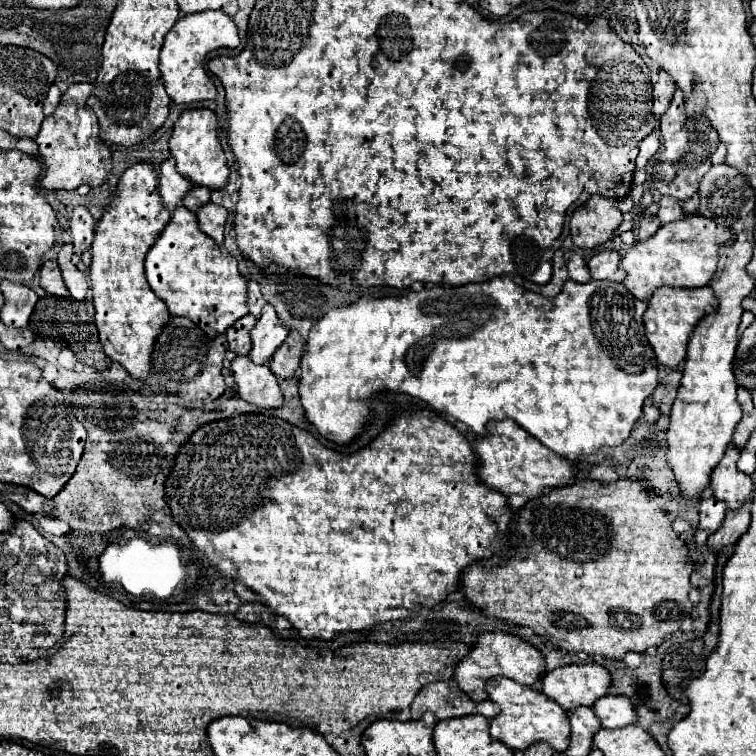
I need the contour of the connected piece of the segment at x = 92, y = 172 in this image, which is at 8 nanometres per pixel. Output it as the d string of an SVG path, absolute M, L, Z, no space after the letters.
M74 83L61 96L50 117L44 117L42 129L36 137L38 155L46 165L40 175L40 187L44 189L78 189L80 185L98 187L110 175L110 149L98 139L98 121L94 111L87 105L94 83Z

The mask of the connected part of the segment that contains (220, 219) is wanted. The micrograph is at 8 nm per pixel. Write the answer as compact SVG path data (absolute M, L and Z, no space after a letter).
M206 203L200 205L200 209L196 209L196 217L200 223L200 229L210 235L218 245L222 245L224 241L224 223L228 211L216 203Z

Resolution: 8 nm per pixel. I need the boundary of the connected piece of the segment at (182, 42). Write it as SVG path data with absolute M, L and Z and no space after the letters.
M202 11L196 15L184 15L176 21L164 39L160 51L160 71L168 97L172 103L194 103L216 97L214 81L206 73L206 57L218 47L238 47L238 29L234 21L222 11Z

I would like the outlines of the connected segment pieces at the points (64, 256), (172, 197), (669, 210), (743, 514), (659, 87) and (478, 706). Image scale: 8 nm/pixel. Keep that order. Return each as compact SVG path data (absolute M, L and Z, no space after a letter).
M64 245L58 253L58 265L60 265L60 271L62 271L62 277L64 277L64 283L70 291L70 297L76 299L76 301L84 301L86 299L86 291L88 291L88 281L84 277L82 271L78 271L72 261L72 245Z
M172 157L162 161L160 173L158 173L158 191L164 199L164 203L168 203L168 205L180 203L184 199L184 195L188 193L188 187L192 187L192 185L188 179L184 179L176 171L176 161Z
M662 197L660 199L660 211L656 213L656 217L660 219L660 223L672 223L672 221L678 221L682 219L686 213L682 209L682 203L672 199L672 197Z
M752 497L748 503L744 503L744 507L736 509L736 511L730 511L730 509L726 511L726 519L720 525L720 529L708 537L706 545L710 549L720 551L726 545L734 545L748 531L748 527L750 527L750 503L752 503Z
M660 69L658 81L654 83L654 89L652 89L652 113L654 113L654 117L660 117L670 107L670 99L672 99L674 89L676 89L674 79L664 69Z
M454 679L450 681L438 681L432 683L428 687L424 687L424 691L420 691L420 695L416 695L414 703L412 703L412 719L420 719L426 711L432 711L436 715L436 719L452 719L452 717L464 717L464 715L472 715L472 713L480 713L488 719L492 719L494 715L500 713L500 705L494 701L482 701L482 703L474 703L468 695L464 695L464 691L458 687L458 683Z

